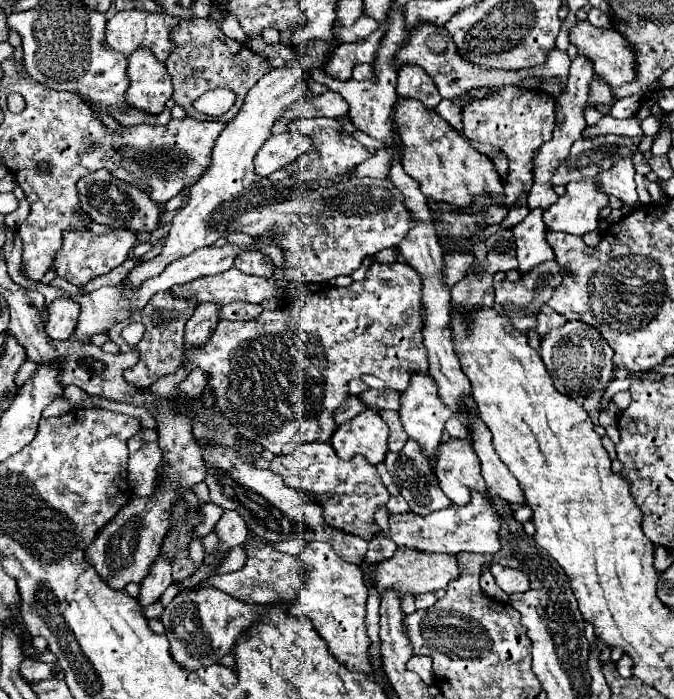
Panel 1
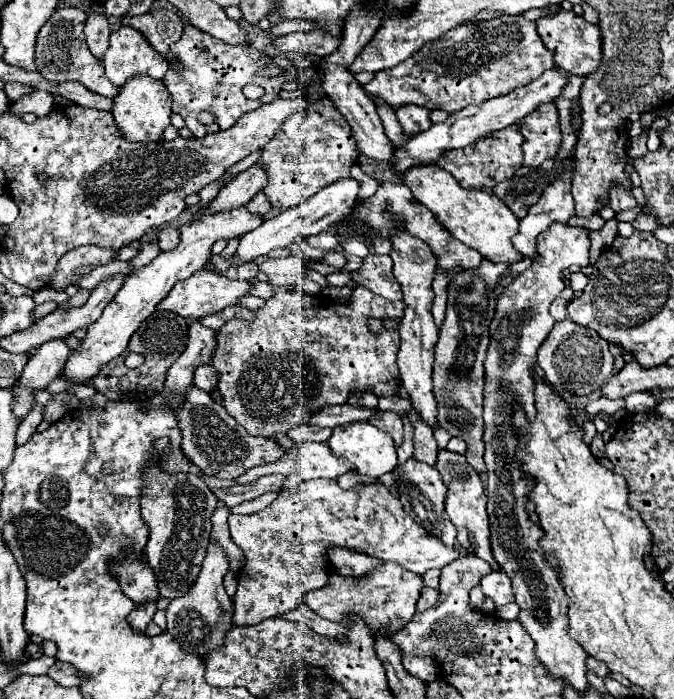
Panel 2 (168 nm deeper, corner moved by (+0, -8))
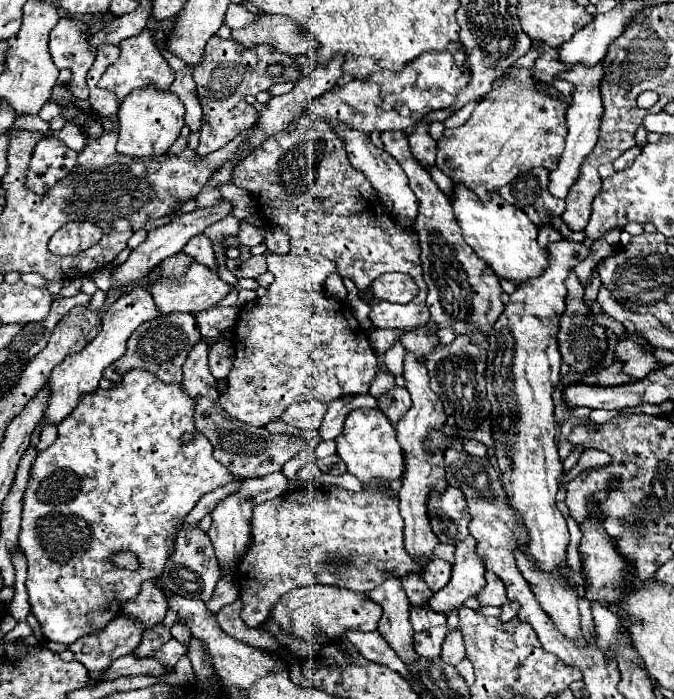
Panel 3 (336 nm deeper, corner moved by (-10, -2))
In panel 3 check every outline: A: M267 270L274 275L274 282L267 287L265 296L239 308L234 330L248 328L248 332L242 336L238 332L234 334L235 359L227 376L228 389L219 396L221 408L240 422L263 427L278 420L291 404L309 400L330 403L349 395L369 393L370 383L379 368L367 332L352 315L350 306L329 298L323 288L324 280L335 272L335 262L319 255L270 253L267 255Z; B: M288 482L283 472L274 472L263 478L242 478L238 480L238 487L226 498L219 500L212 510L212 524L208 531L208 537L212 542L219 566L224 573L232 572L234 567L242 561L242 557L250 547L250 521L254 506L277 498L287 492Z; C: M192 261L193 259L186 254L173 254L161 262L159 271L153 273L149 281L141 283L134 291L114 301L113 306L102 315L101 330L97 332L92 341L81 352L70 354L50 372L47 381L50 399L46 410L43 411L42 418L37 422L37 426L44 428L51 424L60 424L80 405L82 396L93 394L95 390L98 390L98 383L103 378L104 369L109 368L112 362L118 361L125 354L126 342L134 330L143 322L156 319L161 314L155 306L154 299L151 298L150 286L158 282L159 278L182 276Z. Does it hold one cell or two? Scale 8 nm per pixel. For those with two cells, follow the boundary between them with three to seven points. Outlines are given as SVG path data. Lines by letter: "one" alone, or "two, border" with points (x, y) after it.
A: one
B: one
C: one

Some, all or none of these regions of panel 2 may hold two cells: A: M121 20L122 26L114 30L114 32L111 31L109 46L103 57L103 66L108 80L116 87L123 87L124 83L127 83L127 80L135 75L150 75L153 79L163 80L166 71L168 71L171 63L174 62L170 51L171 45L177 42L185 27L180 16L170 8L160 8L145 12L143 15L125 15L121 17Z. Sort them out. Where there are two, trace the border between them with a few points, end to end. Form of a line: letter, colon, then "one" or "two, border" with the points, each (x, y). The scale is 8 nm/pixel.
A: two, border (122, 25), (134, 27), (170, 63)

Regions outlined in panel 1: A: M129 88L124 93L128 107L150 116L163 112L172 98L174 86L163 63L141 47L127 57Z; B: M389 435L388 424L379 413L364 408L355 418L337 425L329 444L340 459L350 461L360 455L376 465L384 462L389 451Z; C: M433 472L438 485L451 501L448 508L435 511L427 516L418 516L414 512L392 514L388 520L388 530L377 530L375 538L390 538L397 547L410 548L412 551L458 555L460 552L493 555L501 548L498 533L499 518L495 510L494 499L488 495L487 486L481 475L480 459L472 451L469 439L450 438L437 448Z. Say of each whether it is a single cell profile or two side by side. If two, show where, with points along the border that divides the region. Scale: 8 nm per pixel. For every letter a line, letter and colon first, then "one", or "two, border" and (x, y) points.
A: one
B: one
C: two, border (487, 494), (473, 490), (465, 504), (451, 504)

